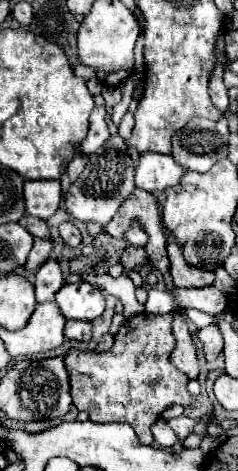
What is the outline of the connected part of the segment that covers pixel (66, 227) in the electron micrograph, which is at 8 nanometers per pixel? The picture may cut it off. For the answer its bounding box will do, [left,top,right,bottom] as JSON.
[58,222,82,248]

